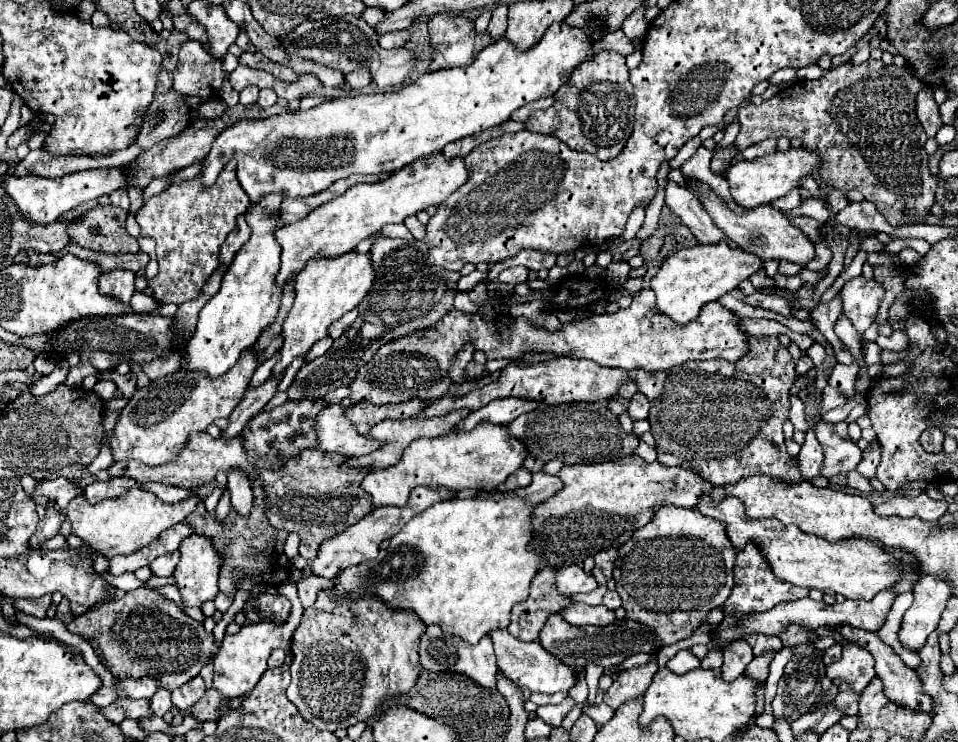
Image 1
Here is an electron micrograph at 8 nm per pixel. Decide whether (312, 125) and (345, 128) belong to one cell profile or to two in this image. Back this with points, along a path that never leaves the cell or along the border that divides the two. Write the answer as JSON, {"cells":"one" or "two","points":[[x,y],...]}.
{"cells":"one","points":[[328,120]]}

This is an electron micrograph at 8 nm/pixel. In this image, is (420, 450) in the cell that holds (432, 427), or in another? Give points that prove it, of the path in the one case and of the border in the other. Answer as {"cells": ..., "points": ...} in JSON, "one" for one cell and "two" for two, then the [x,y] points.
{"cells":"two","points":[[367,471],[384,469],[385,467],[395,465],[395,463],[399,462],[403,451],[412,442],[422,438],[440,437],[450,433],[452,430]]}

